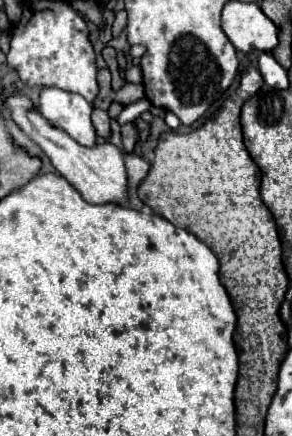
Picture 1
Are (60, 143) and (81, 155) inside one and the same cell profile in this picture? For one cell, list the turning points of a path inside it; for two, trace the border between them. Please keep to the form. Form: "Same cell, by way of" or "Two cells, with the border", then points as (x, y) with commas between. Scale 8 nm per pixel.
Same cell, by way of (77, 151)

